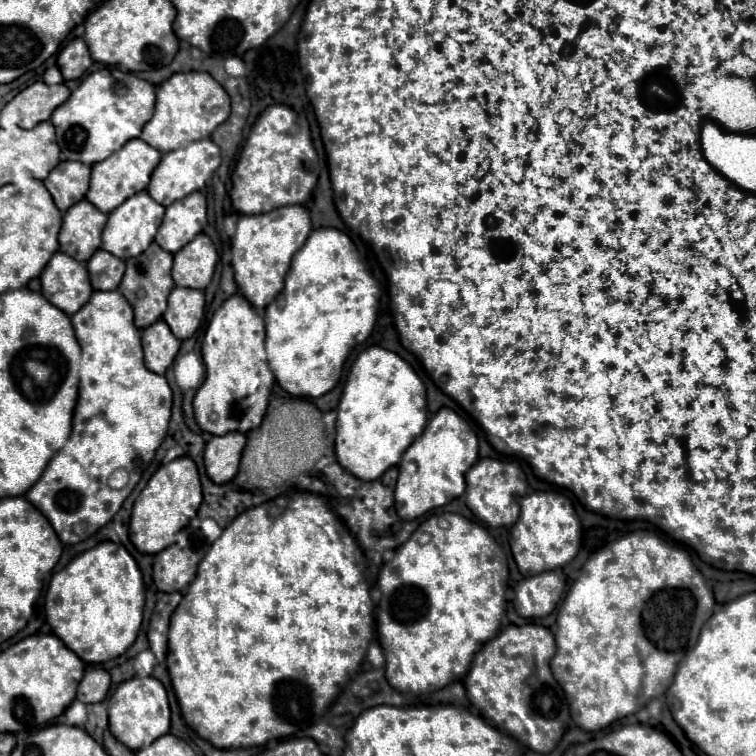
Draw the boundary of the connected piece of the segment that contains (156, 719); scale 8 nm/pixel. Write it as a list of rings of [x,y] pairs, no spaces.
[[[132,677],[124,681],[108,701],[108,717],[112,735],[128,749],[138,751],[162,737],[170,729],[170,707],[164,685],[154,677]]]

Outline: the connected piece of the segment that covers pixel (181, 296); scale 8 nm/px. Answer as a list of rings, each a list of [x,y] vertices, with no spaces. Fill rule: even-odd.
[[[174,287],[168,297],[168,309],[164,313],[164,321],[168,323],[172,333],[180,341],[192,337],[202,317],[204,317],[204,293],[186,287]]]

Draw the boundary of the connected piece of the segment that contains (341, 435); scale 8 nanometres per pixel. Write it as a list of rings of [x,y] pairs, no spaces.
[[[374,345],[374,347],[360,351],[358,357],[352,361],[336,413],[338,413],[336,417],[336,459],[338,463],[346,471],[350,471],[354,477],[362,481],[374,481],[386,469],[398,465],[406,447],[410,447],[410,443],[414,443],[414,439],[422,435],[426,421],[428,421],[426,387],[422,379],[414,373],[414,369],[400,355]]]

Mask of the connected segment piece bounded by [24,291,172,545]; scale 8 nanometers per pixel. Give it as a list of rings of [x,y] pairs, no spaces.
[[[94,291],[90,301],[72,315],[72,325],[76,331],[76,341],[80,345],[80,355],[76,359],[78,395],[76,395],[76,406],[72,411],[72,431],[68,439],[60,445],[62,451],[50,463],[46,463],[48,467],[44,467],[46,471],[44,473],[42,471],[38,483],[30,487],[24,495],[30,503],[34,503],[34,507],[38,507],[38,511],[42,511],[42,515],[46,515],[46,519],[56,529],[60,541],[68,545],[88,539],[116,515],[124,499],[132,493],[138,483],[130,482],[130,477],[134,481],[140,481],[142,477],[130,473],[132,471],[142,473],[146,465],[154,459],[156,449],[166,437],[170,407],[172,407],[172,389],[168,387],[168,381],[162,375],[148,371],[144,365],[140,331],[134,325],[132,307],[122,293]]]

